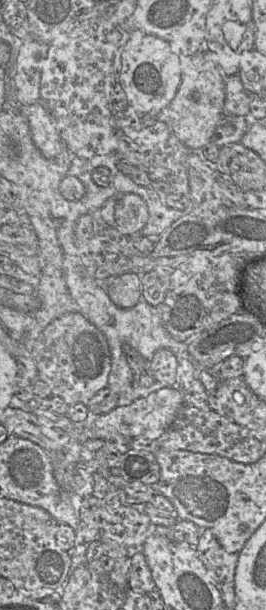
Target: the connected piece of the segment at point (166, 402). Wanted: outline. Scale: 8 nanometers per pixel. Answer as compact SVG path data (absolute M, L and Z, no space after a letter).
M163 387L147 396L140 397L126 406L116 406L102 415L90 415L92 421L92 439L102 439L106 443L129 445L133 439L160 439L175 419L183 405L183 393L173 387Z

